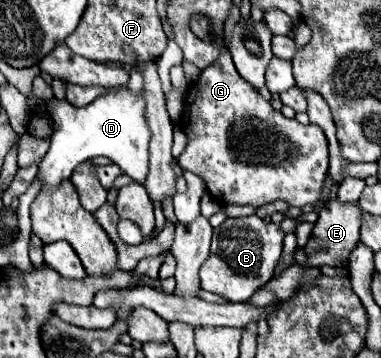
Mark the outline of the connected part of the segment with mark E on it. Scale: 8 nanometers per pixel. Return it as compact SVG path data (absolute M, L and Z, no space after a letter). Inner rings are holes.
M336 199L324 201L322 209L320 209L320 217L312 229L312 235L306 243L306 247L302 249L306 255L304 267L322 267L322 265L340 267L340 265L346 265L352 249L360 243L360 215L362 215L362 209L358 205L340 203Z

